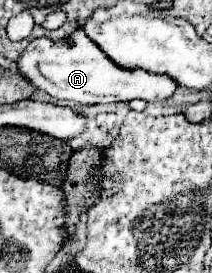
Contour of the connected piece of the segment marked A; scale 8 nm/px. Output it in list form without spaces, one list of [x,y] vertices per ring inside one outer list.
[[[83,29],[73,31],[61,41],[51,39],[33,39],[17,59],[19,73],[27,77],[37,89],[49,93],[55,99],[65,99],[81,105],[99,105],[99,103],[117,103],[117,101],[165,101],[173,95],[177,83],[167,75],[151,75],[147,71],[121,69],[107,55],[97,49],[97,45],[85,35]]]

